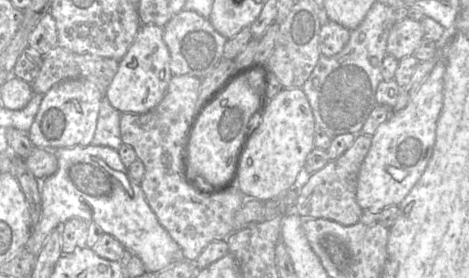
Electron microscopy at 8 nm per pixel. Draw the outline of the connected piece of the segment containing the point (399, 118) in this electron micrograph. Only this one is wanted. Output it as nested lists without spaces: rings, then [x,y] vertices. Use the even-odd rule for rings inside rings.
[[[442,59],[437,62],[407,106],[398,112],[391,110],[390,117],[380,124],[373,134],[371,146],[358,173],[356,200],[362,210],[383,210],[389,206],[398,206],[422,176],[431,159],[435,145],[437,122],[443,106],[444,74],[445,61]],[[388,166],[403,169],[406,173],[404,178],[402,180],[393,178],[386,171]]]

